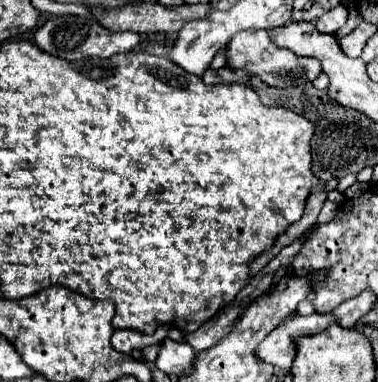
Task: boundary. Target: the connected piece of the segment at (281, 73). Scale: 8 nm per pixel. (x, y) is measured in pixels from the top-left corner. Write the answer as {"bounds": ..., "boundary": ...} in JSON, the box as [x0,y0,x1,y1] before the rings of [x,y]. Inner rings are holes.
{"bounds":[224,31,320,87],"boundary":[[[266,31],[258,33],[236,33],[228,45],[224,47],[226,53],[226,67],[230,69],[246,69],[250,75],[260,77],[270,87],[290,87],[290,85],[302,85],[306,81],[314,81],[320,75],[320,63],[316,59],[304,59],[294,55],[288,49],[276,47]]]}

